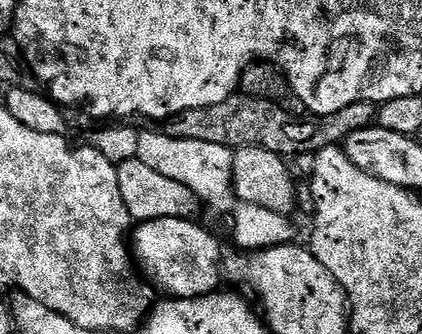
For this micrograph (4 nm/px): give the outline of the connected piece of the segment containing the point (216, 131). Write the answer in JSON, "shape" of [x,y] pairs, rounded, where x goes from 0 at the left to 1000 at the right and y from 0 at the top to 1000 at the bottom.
{"shape":[[[562,281],[536,293],[536,305],[517,305],[512,317],[469,317],[460,329],[431,329],[386,362],[389,404],[415,419],[450,425],[507,425],[517,437],[545,446],[618,443],[675,473],[692,467],[737,470],[775,443],[813,434],[829,401],[860,383],[884,380],[896,347],[893,314],[877,299],[851,299],[839,317],[820,317],[820,329],[801,329],[801,341],[744,347],[718,341],[699,347],[680,320],[642,311],[611,293],[592,293]]]}

